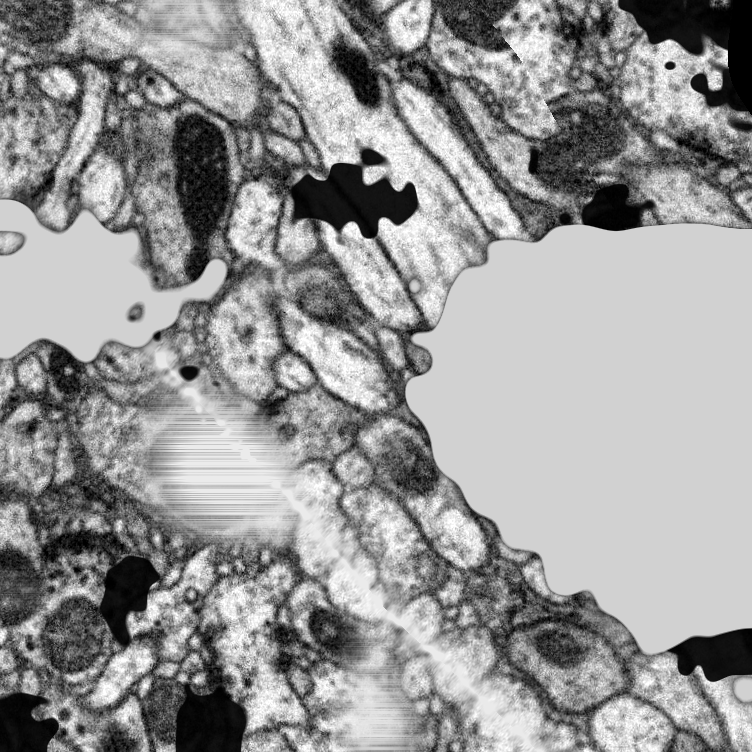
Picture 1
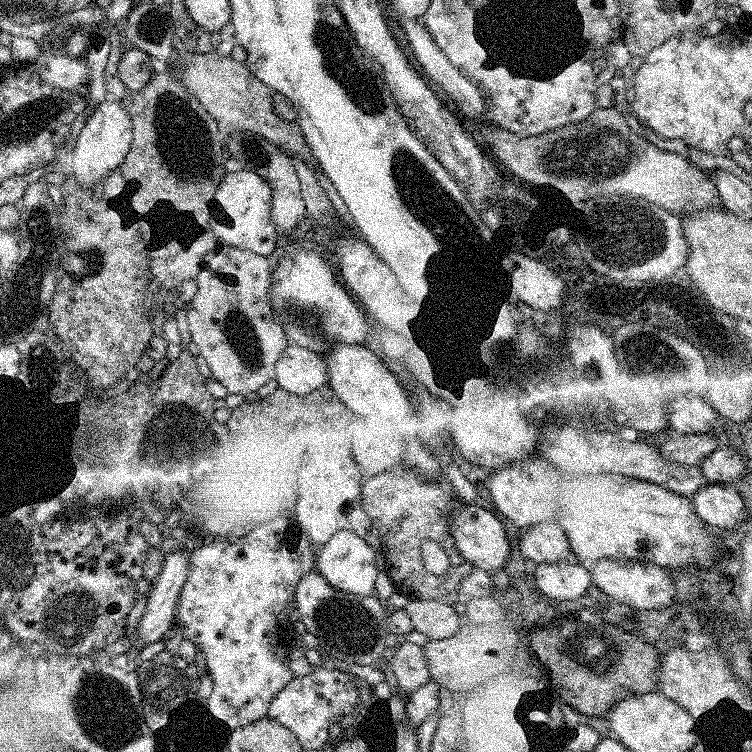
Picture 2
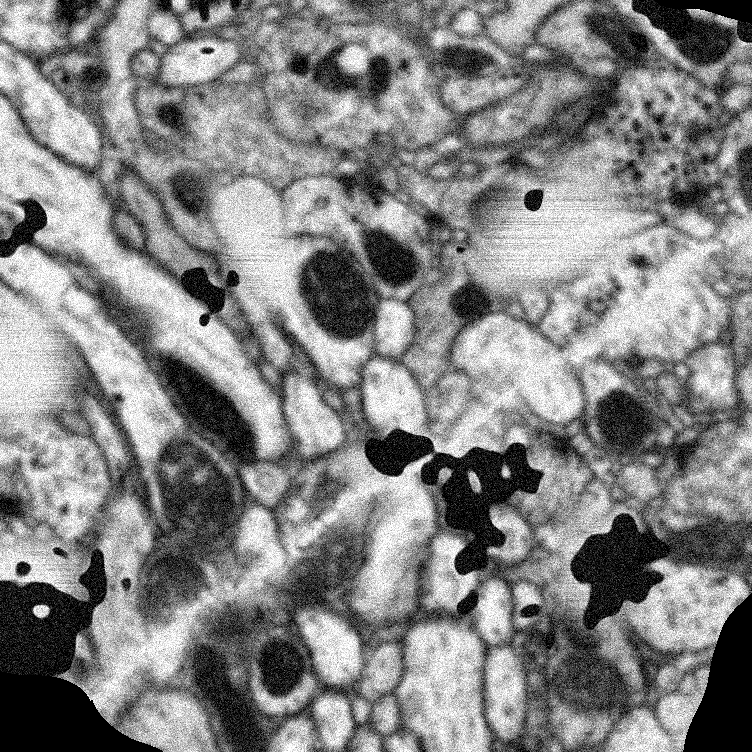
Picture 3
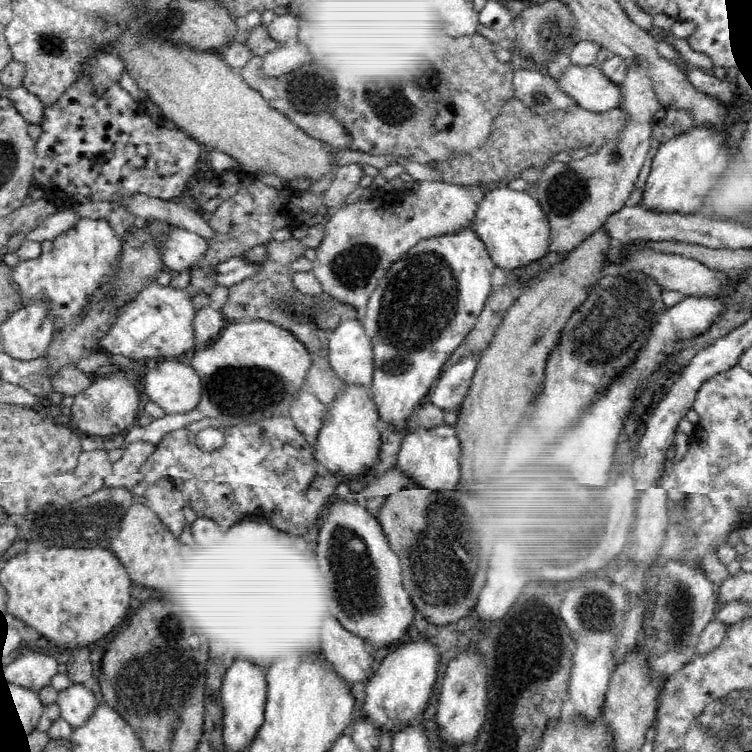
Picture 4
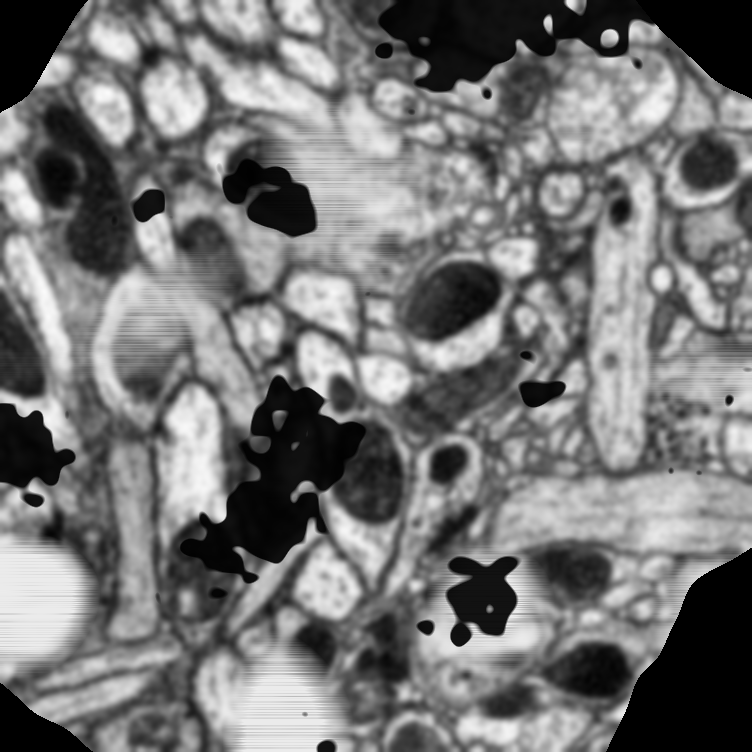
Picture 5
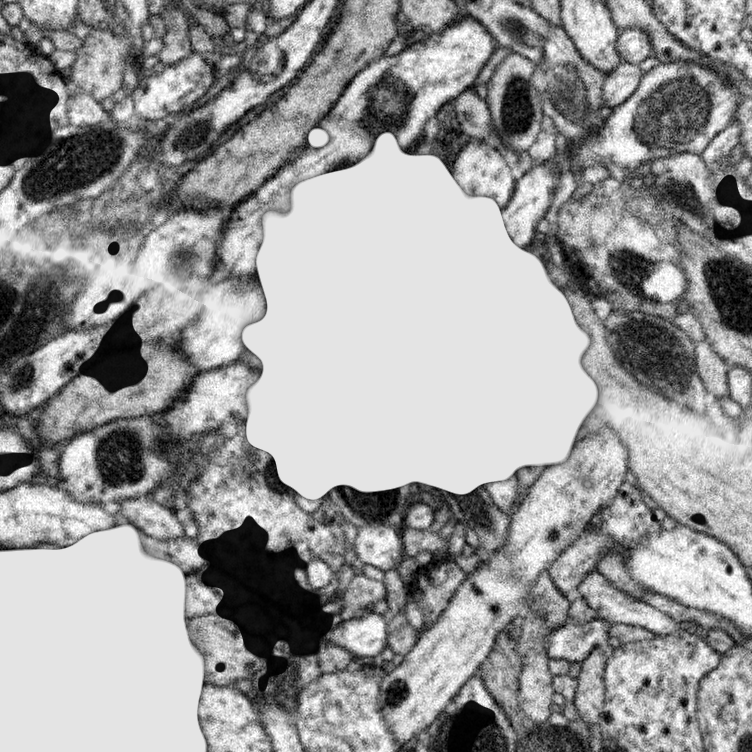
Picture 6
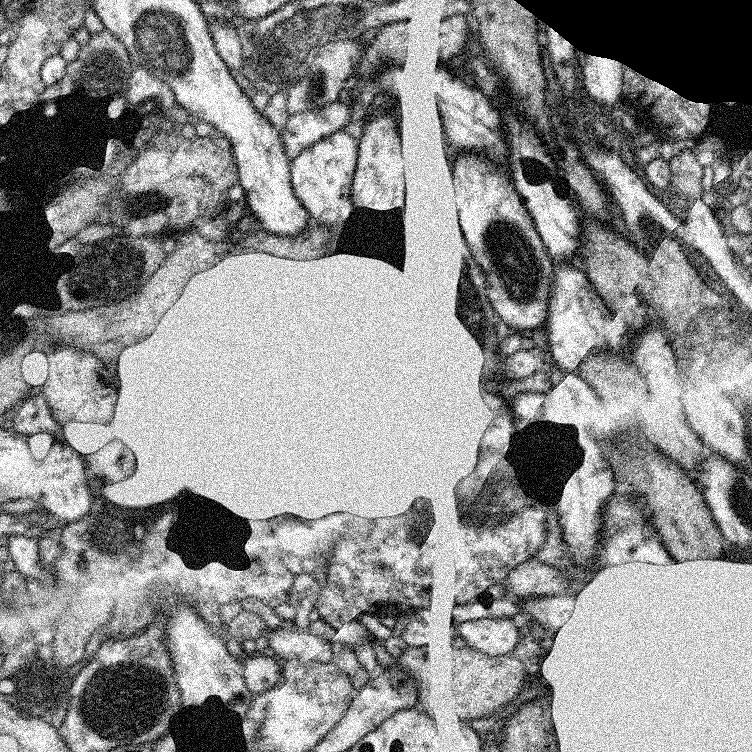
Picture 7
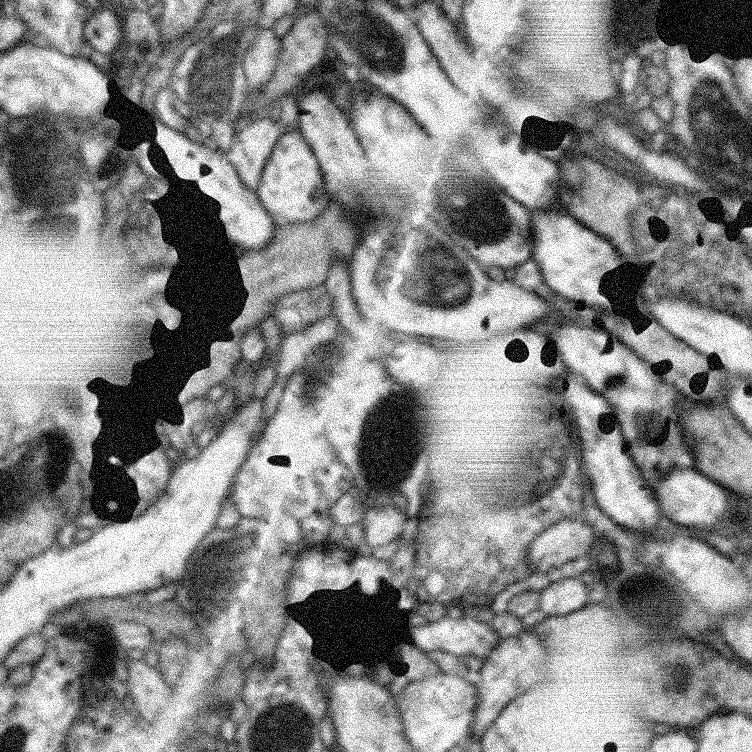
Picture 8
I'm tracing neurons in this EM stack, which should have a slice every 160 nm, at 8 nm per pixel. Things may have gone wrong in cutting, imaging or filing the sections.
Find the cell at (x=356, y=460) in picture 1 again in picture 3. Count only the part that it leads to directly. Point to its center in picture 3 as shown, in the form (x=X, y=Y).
(x=446, y=401)

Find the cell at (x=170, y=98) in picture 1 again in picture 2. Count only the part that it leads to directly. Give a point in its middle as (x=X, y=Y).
(x=134, y=70)

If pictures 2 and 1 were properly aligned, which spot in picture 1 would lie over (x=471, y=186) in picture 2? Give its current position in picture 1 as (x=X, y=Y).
(x=485, y=192)

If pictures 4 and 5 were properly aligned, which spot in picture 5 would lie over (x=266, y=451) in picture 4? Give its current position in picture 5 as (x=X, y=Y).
(x=409, y=260)

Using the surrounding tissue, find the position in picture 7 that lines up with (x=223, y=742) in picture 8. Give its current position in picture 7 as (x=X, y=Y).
(x=71, y=684)

